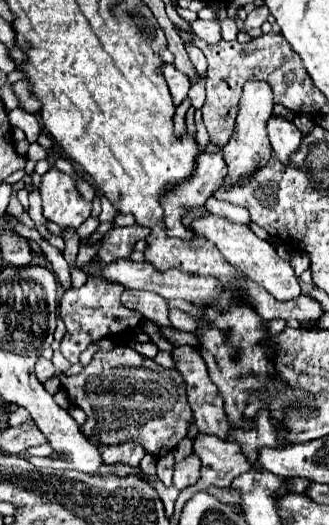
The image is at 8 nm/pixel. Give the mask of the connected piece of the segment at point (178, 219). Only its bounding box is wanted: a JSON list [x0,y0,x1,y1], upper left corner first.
[160,151,228,241]

